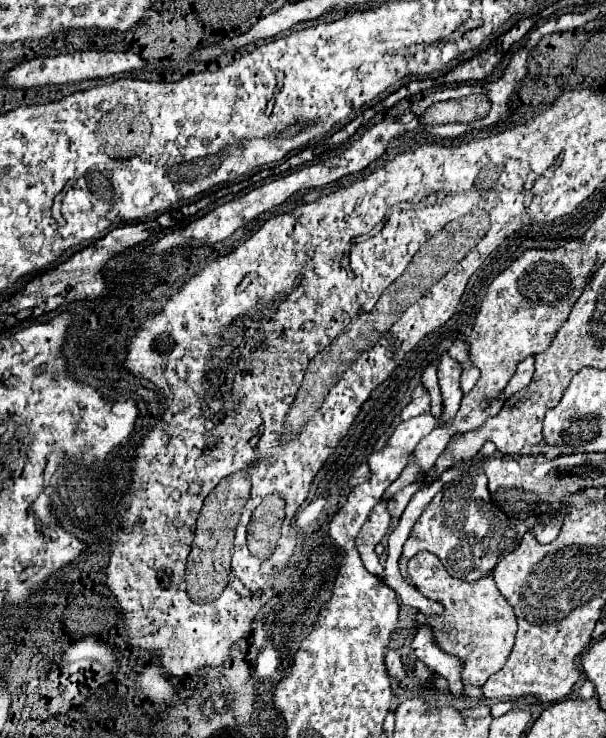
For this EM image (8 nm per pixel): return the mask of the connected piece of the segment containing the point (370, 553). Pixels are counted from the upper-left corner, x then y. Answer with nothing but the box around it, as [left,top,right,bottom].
[355,498,391,578]

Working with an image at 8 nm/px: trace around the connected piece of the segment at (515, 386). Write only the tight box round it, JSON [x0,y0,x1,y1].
[503,356,533,396]

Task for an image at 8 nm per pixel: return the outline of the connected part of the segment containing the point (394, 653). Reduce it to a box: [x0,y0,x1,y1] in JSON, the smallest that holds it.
[385,650,407,682]

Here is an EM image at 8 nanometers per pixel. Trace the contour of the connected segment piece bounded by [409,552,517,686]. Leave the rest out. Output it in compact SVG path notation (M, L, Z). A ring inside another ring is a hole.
M421 552L409 560L409 578L425 598L443 604L443 614L437 616L425 616L417 612L415 630L429 626L433 630L433 638L437 646L443 652L453 654L461 660L461 682L483 686L489 676L493 676L503 668L513 648L513 640L517 632L517 620L513 608L499 594L493 576L473 584L451 578L443 568L443 564L437 560L437 556L429 552ZM433 596L447 596L447 598L433 598Z

